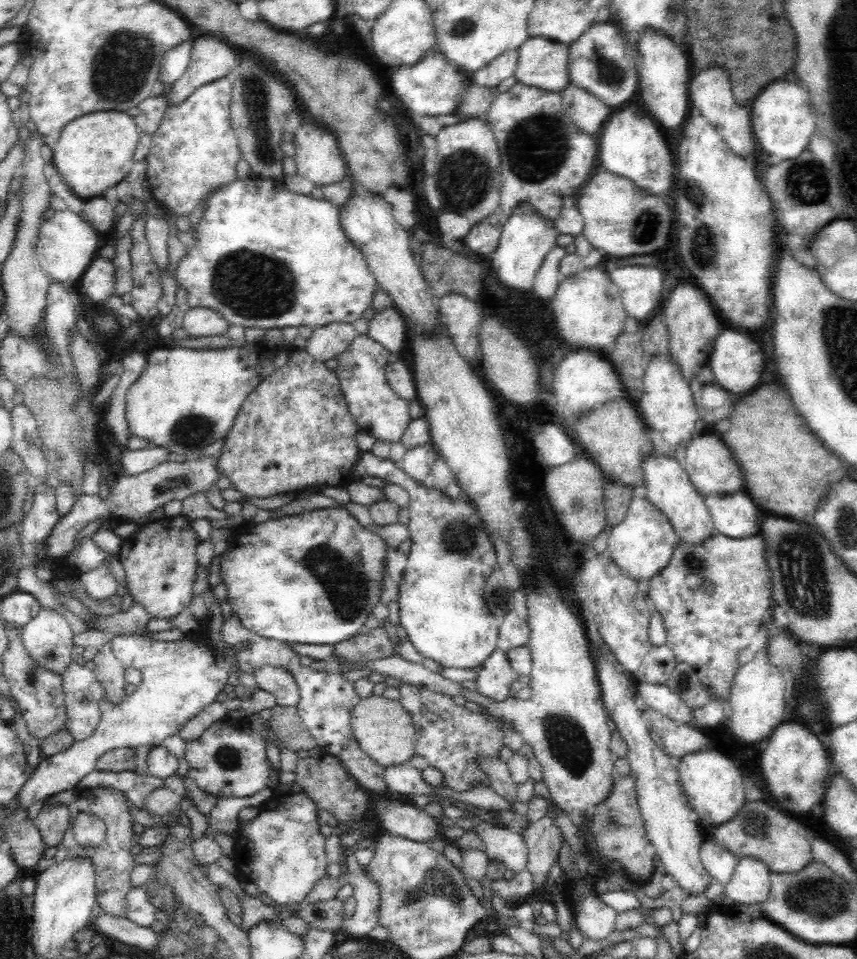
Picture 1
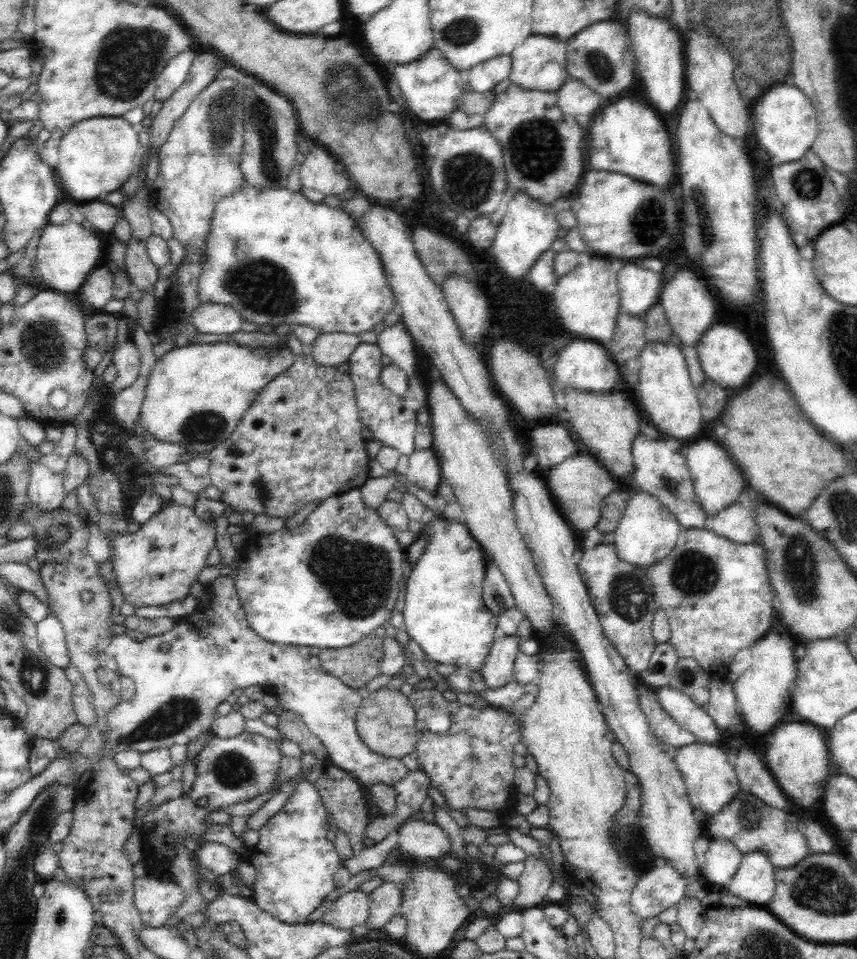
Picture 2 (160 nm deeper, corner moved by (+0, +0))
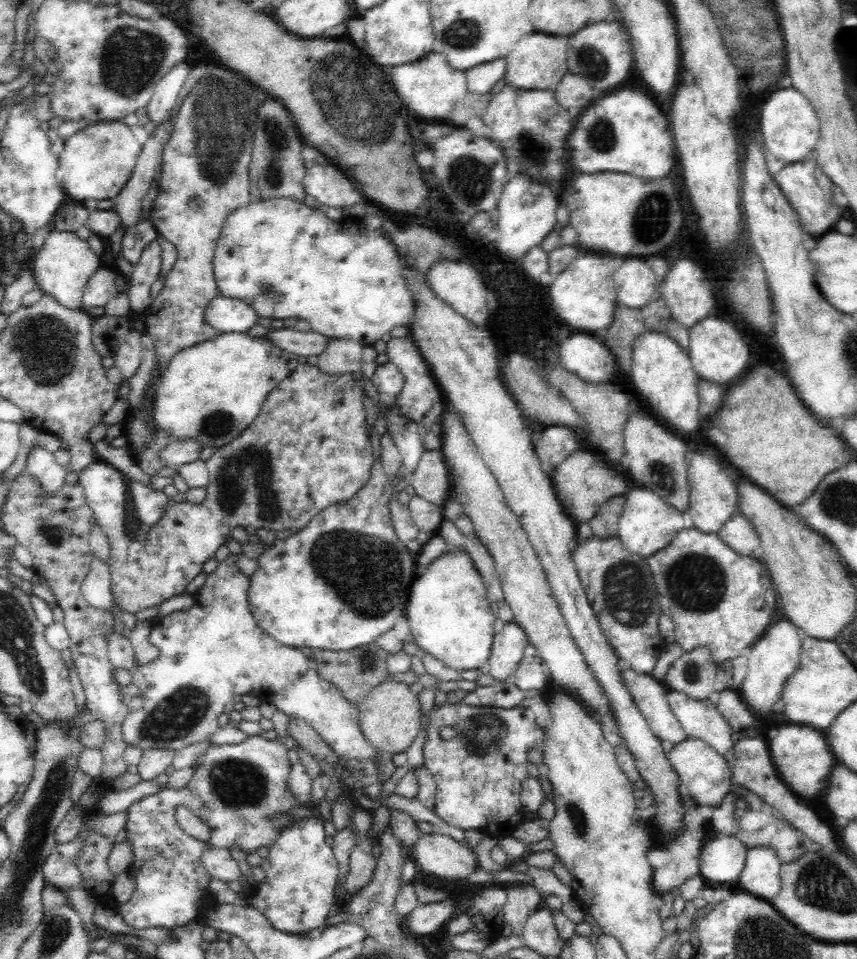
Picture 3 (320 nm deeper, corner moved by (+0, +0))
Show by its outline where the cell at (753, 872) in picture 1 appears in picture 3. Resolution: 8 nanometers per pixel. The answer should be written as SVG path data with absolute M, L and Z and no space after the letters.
M770 846L747 850L746 862L736 886L760 899L772 900L782 889L781 862Z

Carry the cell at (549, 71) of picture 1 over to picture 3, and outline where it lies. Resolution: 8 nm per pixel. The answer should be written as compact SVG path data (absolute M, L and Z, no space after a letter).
M535 31L524 35L512 52L506 56L506 84L526 88L526 90L555 90L555 86L568 73L566 54L568 37Z

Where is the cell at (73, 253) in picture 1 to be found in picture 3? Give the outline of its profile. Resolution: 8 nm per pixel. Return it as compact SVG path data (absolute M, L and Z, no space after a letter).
M52 230L34 256L33 273L37 287L52 300L72 310L84 310L83 292L89 278L101 266L101 260L90 249L88 241L81 240L75 232Z

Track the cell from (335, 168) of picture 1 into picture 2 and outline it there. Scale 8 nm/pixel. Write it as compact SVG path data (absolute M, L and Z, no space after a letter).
M317 143L312 144L298 172L304 188L317 190L324 198L338 197L350 188L351 179L345 166Z

